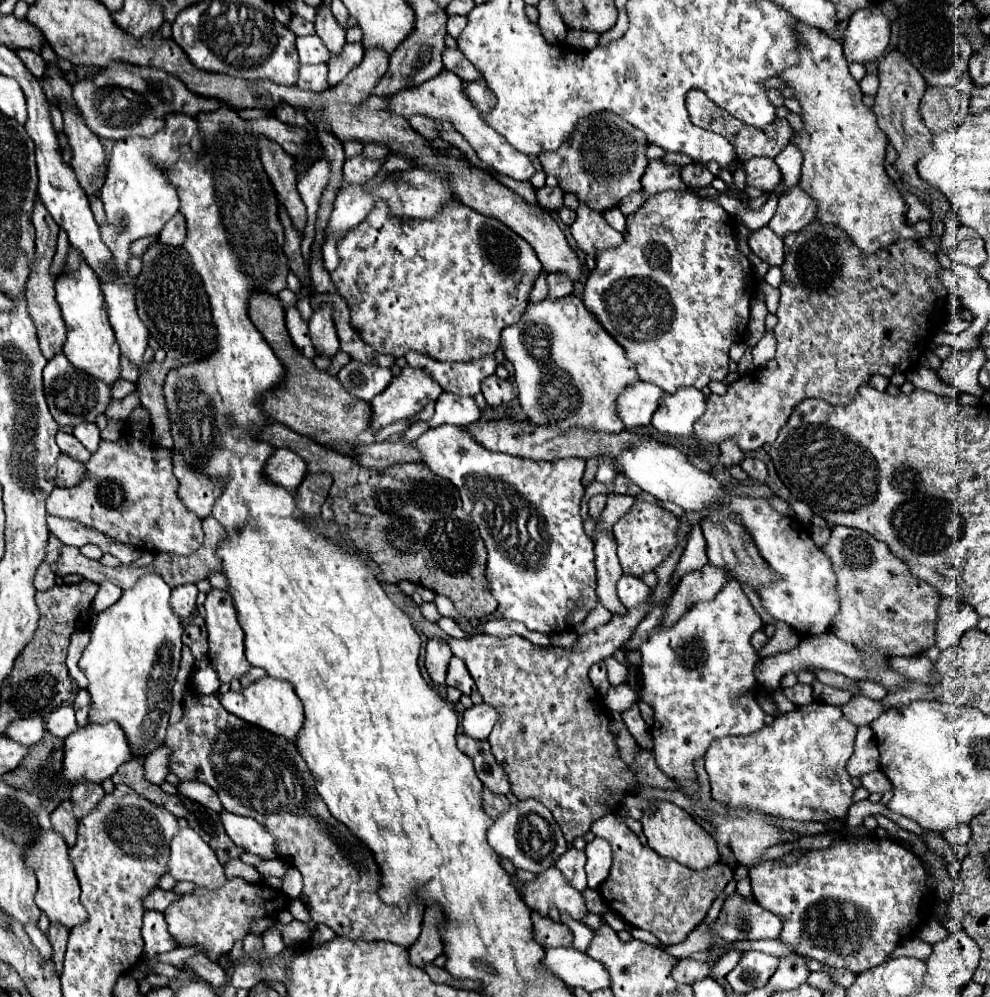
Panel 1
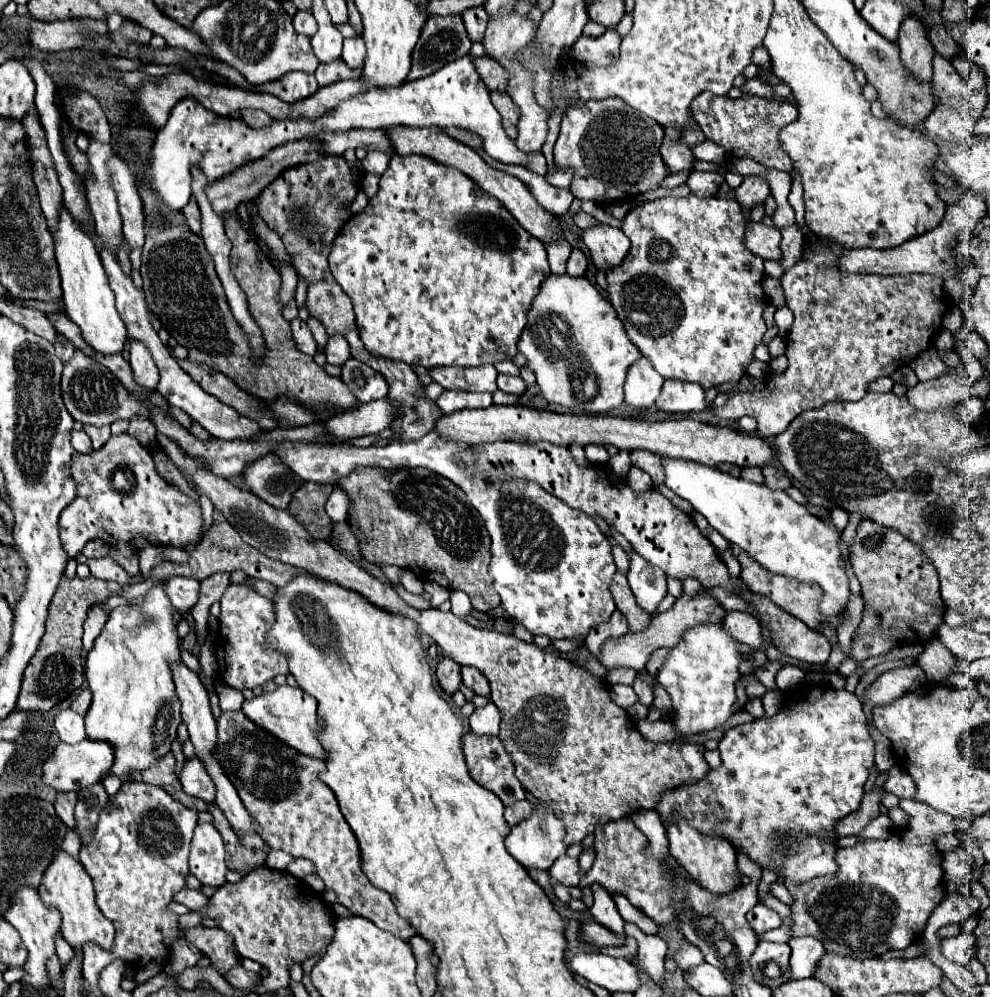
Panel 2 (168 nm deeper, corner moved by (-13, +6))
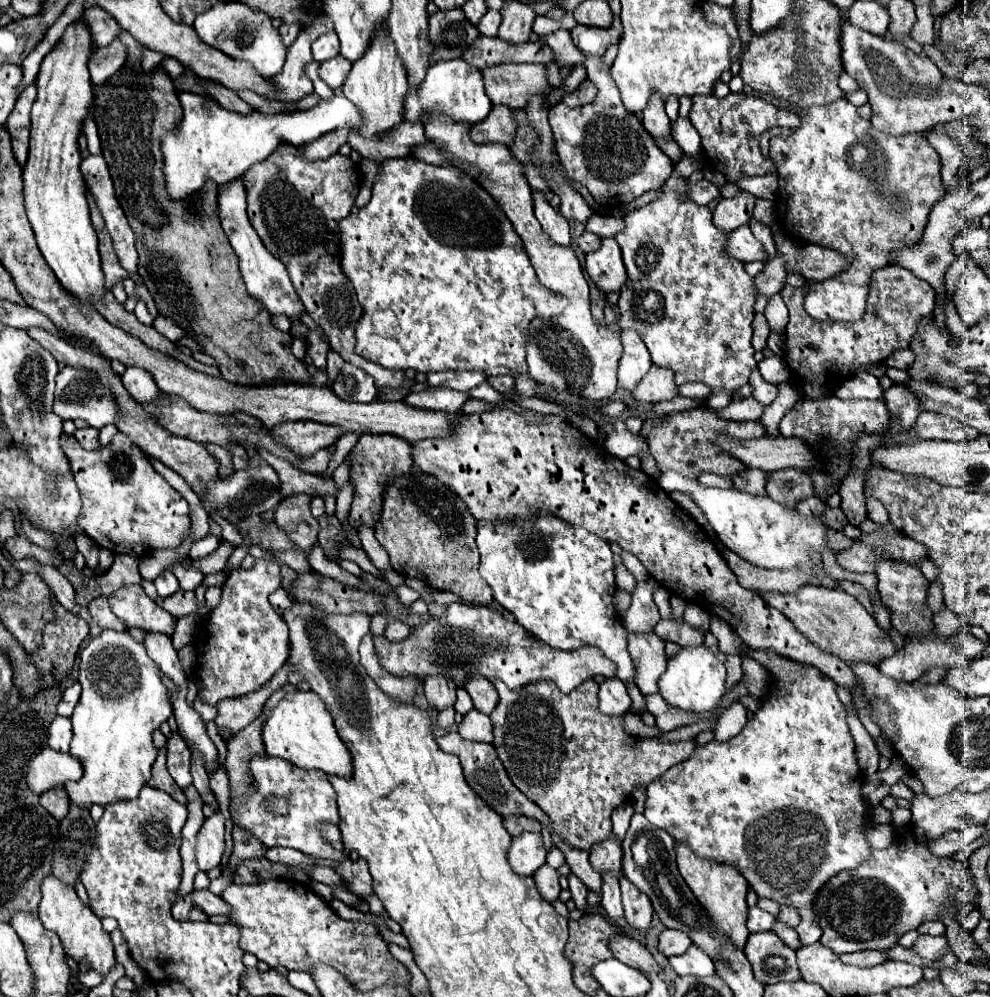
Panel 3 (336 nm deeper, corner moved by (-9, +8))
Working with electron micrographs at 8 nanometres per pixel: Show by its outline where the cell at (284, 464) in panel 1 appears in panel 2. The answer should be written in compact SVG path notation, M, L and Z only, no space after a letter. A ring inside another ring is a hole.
M267 454L253 462L245 470L243 478L255 496L275 508L287 508L295 490L301 486L297 474L293 474L293 470L289 472L275 454Z

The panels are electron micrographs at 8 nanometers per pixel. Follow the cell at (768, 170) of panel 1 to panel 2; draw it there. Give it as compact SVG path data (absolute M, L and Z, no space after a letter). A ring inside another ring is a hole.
M747 176L743 180L743 184L735 192L737 192L735 200L741 206L753 208L755 204L763 204L765 202L765 198L771 194L771 188L769 188L769 184L765 182L763 176Z

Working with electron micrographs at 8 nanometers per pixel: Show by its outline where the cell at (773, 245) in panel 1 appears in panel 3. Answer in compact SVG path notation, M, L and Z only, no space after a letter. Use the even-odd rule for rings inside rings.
M741 226L737 230L733 230L731 234L727 234L727 246L725 246L725 254L729 258L735 258L739 262L753 262L753 260L765 260L767 254L761 246L761 242L753 236L753 232L749 230L749 226Z

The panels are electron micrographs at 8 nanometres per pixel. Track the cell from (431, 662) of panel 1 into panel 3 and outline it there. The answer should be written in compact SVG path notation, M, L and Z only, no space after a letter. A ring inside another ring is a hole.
M441 676L425 678L423 690L425 690L425 698L427 698L429 706L435 708L435 710L445 710L445 708L453 706L455 700L457 700L457 696L455 696L455 690L457 690L455 684L447 682Z

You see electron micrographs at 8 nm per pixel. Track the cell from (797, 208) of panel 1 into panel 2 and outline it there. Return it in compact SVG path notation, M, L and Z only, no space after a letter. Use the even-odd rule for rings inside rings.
M795 222L793 226L787 226L781 230L783 240L781 240L781 250L783 250L783 258L781 258L781 266L783 270L789 270L793 266L795 260L799 260L801 256L801 248L805 242L805 234L801 230L801 226Z

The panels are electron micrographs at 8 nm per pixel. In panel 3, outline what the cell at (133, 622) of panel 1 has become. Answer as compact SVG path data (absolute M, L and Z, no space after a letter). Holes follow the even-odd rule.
M103 630L81 650L79 656L79 684L83 686L83 692L71 716L73 742L69 754L79 756L83 776L73 784L65 784L65 792L69 796L69 802L79 808L91 808L93 804L105 808L113 802L137 798L139 790L151 778L151 764L157 756L151 734L171 716L171 704L167 702L167 688L157 674L157 664L147 658L145 646L141 642L135 642L129 632Z

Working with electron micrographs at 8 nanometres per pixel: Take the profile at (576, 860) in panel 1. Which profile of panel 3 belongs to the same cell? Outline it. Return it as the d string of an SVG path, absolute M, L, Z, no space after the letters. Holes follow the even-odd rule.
M541 866L535 876L533 876L535 884L537 884L537 890L539 894L547 900L547 902L553 902L559 898L559 892L561 892L561 886L559 886L559 872L551 866Z

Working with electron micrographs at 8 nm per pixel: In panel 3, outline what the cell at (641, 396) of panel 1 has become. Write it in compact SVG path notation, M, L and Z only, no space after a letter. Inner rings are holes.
M623 330L621 344L623 354L619 358L619 386L631 392L637 386L637 382L649 372L649 366L653 362L647 352L647 346L643 344L641 336L637 336L637 332Z

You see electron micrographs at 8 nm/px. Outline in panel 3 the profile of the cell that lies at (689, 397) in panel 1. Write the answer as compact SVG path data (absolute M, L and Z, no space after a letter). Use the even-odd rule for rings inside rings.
M651 366L649 374L645 374L645 380L637 384L637 390L633 390L633 398L639 402L661 402L661 400L671 400L677 390L677 384L673 380L673 372L669 368L661 366Z

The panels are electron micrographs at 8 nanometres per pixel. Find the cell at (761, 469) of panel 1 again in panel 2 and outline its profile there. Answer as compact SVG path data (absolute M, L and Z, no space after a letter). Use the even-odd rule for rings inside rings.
M763 466L763 476L765 476L765 484L773 490L785 490L791 486L789 476L785 474L785 470L775 468L775 466Z

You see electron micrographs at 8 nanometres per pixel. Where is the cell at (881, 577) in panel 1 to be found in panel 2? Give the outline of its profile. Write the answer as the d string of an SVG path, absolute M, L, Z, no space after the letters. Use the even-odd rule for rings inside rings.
M861 520L849 546L849 562L861 582L865 608L871 608L879 618L879 624L871 634L853 638L853 656L857 660L887 654L893 646L927 644L937 636L937 628L943 624L945 614L937 572L913 542L877 522Z

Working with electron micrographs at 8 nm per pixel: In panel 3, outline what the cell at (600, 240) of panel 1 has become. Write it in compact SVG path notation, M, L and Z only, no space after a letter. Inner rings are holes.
M603 238L603 246L597 252L587 254L585 270L603 294L619 292L625 286L627 272L615 238Z

